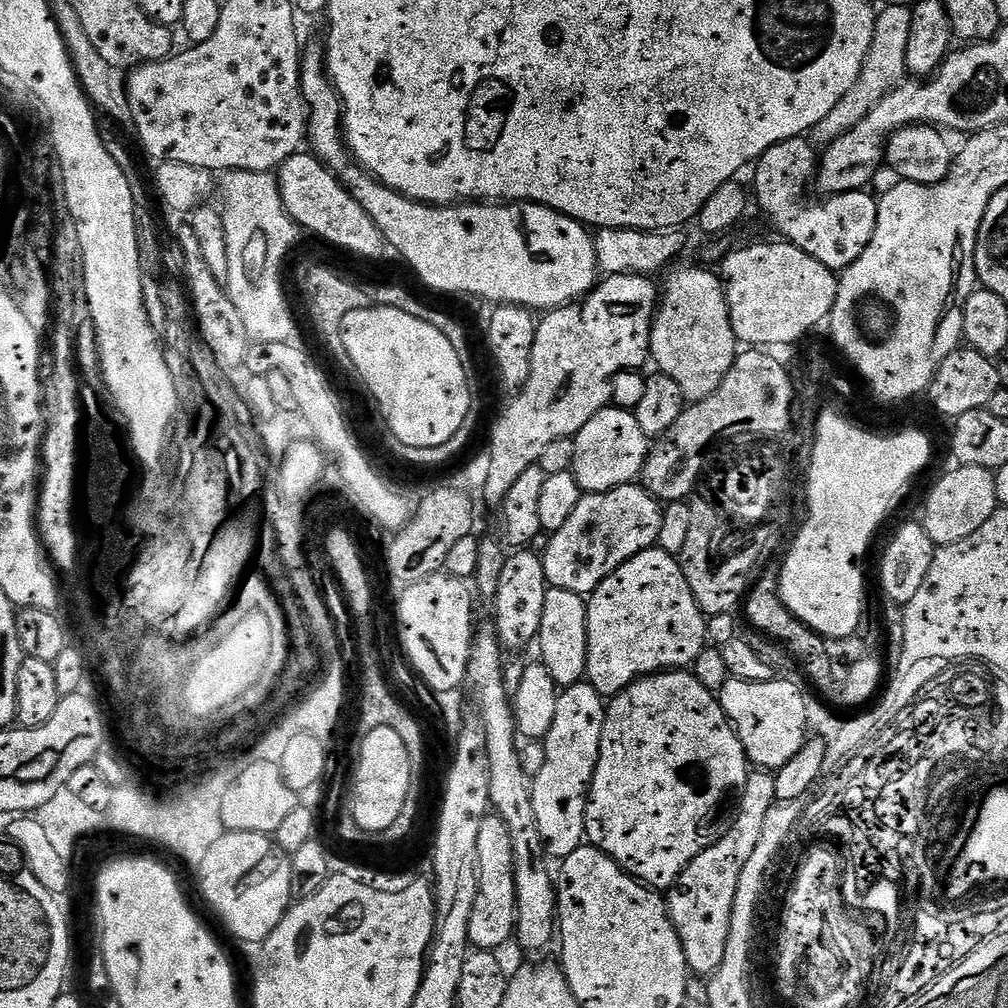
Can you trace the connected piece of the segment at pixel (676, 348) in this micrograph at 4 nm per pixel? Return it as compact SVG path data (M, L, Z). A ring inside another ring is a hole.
M675 268L663 277L665 280L664 288L662 284L662 299L658 304L656 319L652 321L650 360L653 365L656 363L660 367L657 369L663 375L678 382L678 390L682 390L685 401L695 402L714 394L714 390L722 386L722 378L726 378L736 361L738 341L730 322L728 299L721 277L715 271L707 272L704 268Z

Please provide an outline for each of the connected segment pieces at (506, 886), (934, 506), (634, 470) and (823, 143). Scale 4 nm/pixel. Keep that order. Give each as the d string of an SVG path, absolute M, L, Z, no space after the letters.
M490 814L482 822L482 830L478 830L478 870L480 890L474 898L474 910L470 914L468 942L476 950L500 950L507 940L513 939L516 930L516 883L510 834L495 814Z
M956 466L953 472L948 472L928 492L928 501L924 504L922 523L926 534L937 546L950 542L962 542L962 538L970 538L974 530L979 530L998 510L998 494L996 493L996 478L993 469L978 466Z
M615 406L603 408L582 430L577 432L574 446L572 473L581 493L609 492L623 484L631 484L643 473L644 459L648 456L650 438L642 434L635 411Z
M892 4L889 8L879 9L870 54L866 54L858 82L854 82L850 94L846 94L846 98L842 98L842 102L838 102L838 106L834 106L834 110L830 110L830 114L826 114L826 118L812 128L810 139L817 149L828 148L835 140L842 138L842 134L854 130L854 126L858 126L858 122L862 122L862 118L866 118L866 114L870 114L882 98L886 98L905 79L906 46L911 29L912 13L907 7L904 9L900 4Z

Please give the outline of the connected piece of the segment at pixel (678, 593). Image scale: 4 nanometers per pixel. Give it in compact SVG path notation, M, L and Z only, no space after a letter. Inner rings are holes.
M659 546L648 548L642 554L634 554L614 574L610 574L586 600L588 606L588 671L586 673L587 683L598 690L598 694L605 698L618 695L621 690L628 688L636 680L641 680L644 676L655 676L658 672L665 670L684 670L687 669L698 658L698 654L706 646L708 638L708 622L704 611L698 606L694 594L690 590L690 582L686 582L686 574L680 569L680 561L677 557L666 554Z

